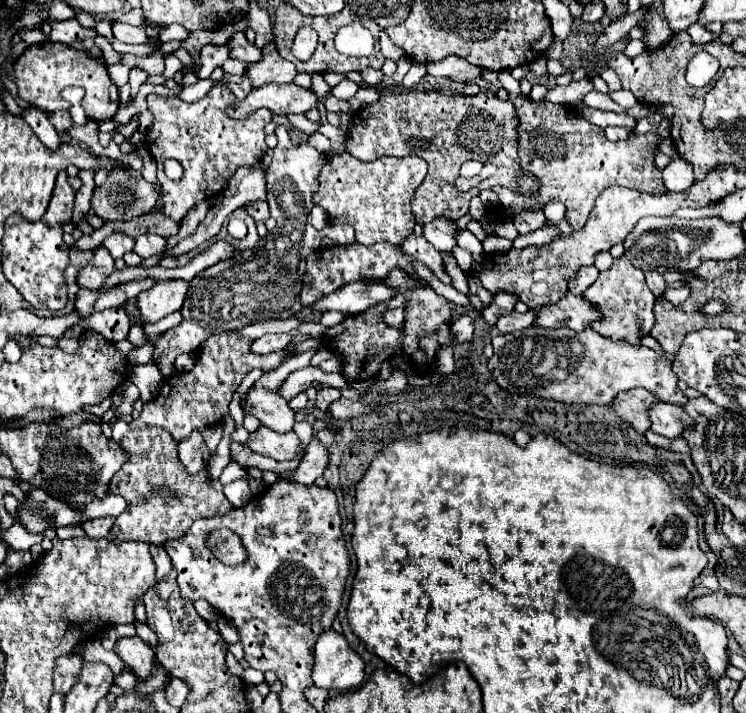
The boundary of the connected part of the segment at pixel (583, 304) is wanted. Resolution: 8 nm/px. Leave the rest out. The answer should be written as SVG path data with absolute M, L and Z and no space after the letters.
M567 293L557 303L539 307L539 311L533 319L533 325L545 327L545 329L569 327L573 331L583 331L591 323L601 321L601 319L603 319L603 315L583 295Z

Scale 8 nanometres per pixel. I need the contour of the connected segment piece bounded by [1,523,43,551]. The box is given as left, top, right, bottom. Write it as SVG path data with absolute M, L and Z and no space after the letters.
M13 523L7 529L7 537L1 537L13 551L27 551L31 549L35 543L43 541L43 535L37 533L29 533L21 523Z

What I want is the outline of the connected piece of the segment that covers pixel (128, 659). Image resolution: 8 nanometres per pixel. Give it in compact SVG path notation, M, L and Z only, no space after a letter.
M121 637L115 643L115 653L125 661L131 673L139 679L147 679L153 671L153 651L139 637Z

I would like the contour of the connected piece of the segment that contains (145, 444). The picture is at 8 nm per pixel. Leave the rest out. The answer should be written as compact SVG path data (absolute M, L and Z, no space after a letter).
M161 427L131 429L121 439L121 447L129 453L127 463L115 473L109 483L109 493L127 499L127 511L117 517L107 539L115 545L125 541L143 541L165 545L171 539L183 537L193 521L201 517L225 515L233 505L223 495L219 481L207 481L207 471L189 475L177 459L177 441Z

